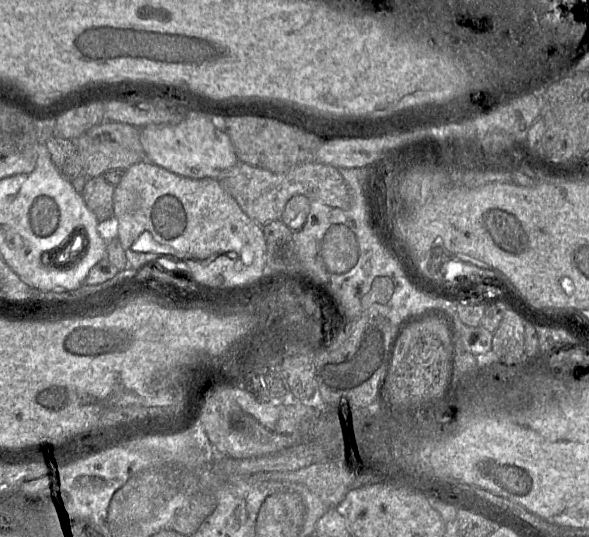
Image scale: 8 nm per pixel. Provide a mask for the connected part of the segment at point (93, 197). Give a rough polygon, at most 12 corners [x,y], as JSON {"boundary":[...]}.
{"boundary":[[89,178],[81,193],[99,222],[111,222],[115,186]]}

